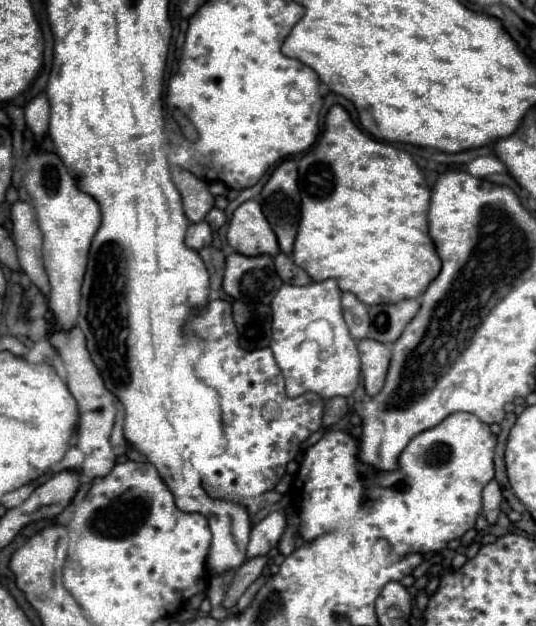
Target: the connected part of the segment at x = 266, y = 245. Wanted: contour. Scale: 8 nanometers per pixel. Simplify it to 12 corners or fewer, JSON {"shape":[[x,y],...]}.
{"shape":[[257,200],[233,212],[229,246],[245,256],[275,256],[277,238]]}

